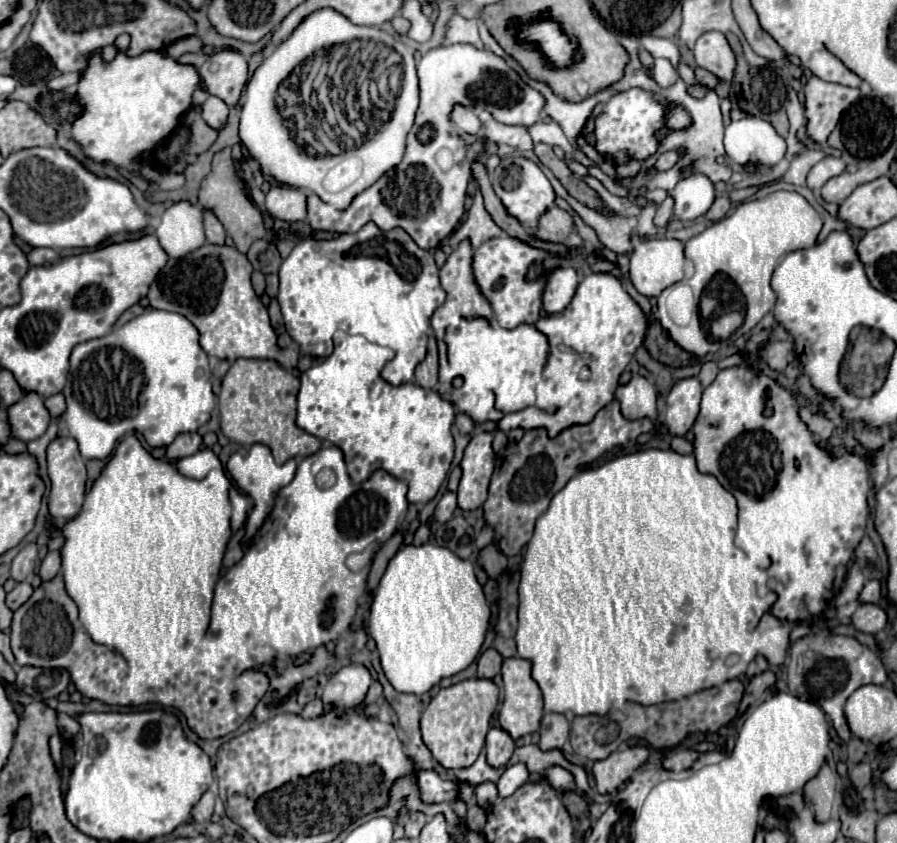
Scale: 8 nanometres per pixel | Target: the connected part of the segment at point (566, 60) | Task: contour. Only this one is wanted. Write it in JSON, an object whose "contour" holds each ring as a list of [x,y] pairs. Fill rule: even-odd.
{"contour":[[[544,14],[538,24],[520,28],[518,38],[538,42],[538,48],[542,48],[544,56],[552,64],[558,64],[558,68],[564,68],[566,64],[570,64],[570,60],[574,60],[574,40],[570,40],[570,36],[566,36],[562,28],[558,28],[558,24],[550,20],[548,14]]]}

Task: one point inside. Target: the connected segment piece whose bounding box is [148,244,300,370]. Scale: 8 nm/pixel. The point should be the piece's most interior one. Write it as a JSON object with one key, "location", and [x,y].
{"location":[211,285]}

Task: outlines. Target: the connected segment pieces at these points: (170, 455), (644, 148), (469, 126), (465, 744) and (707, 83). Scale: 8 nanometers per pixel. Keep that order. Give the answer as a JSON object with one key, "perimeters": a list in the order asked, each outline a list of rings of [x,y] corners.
{"perimeters":[[[[198,432],[182,434],[182,436],[178,436],[178,438],[166,448],[166,458],[168,458],[168,460],[186,458],[186,456],[198,452],[200,446],[202,446],[202,436],[200,436]]],[[[630,88],[626,92],[614,94],[604,104],[604,110],[594,118],[594,148],[606,162],[614,166],[624,164],[632,158],[644,162],[660,148],[660,140],[656,136],[660,130],[684,130],[690,124],[692,118],[682,106],[664,104],[644,88]]],[[[454,108],[452,122],[460,130],[464,130],[466,134],[472,134],[472,136],[480,134],[480,120],[478,120],[478,116],[470,108]]],[[[468,678],[450,688],[442,688],[428,708],[422,712],[420,730],[422,740],[432,756],[448,770],[472,766],[484,748],[484,738],[490,728],[490,718],[500,702],[500,688],[492,680]]],[[[696,68],[694,72],[696,72],[696,80],[698,80],[704,88],[714,90],[714,88],[718,86],[718,82],[720,82],[712,72],[708,72],[708,70],[704,70],[704,68]]]]}

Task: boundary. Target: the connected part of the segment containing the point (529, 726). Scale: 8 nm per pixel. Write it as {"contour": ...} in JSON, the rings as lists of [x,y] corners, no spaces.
{"contour":[[[506,658],[502,663],[502,680],[501,688],[502,708],[498,714],[500,726],[514,738],[522,738],[526,734],[534,734],[540,728],[540,720],[542,720],[542,694],[538,684],[532,680],[530,676],[530,668],[532,662],[524,660],[524,658]]]}

